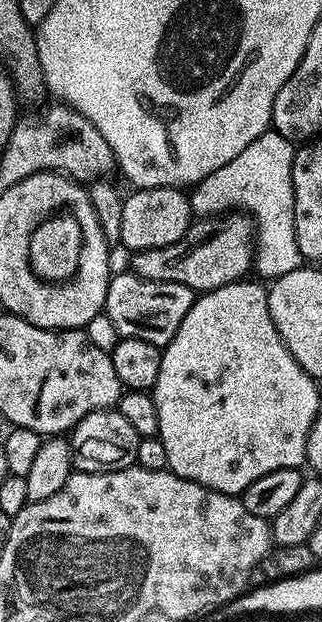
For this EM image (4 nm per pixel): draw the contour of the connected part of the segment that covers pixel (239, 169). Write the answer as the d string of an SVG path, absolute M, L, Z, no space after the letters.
M267 132L252 140L240 156L228 160L224 168L216 168L212 176L204 176L197 186L189 191L190 209L199 219L211 216L221 216L227 212L238 212L249 216L256 231L256 245L254 247L253 273L262 280L273 280L284 276L288 272L299 269L304 259L294 243L294 189L290 175L292 161L292 143L289 138L273 132Z

